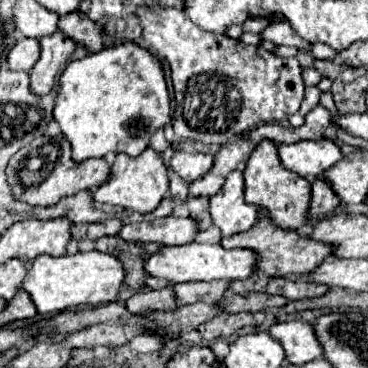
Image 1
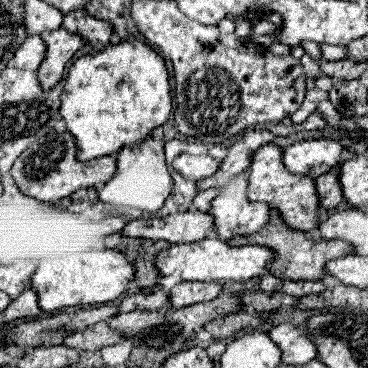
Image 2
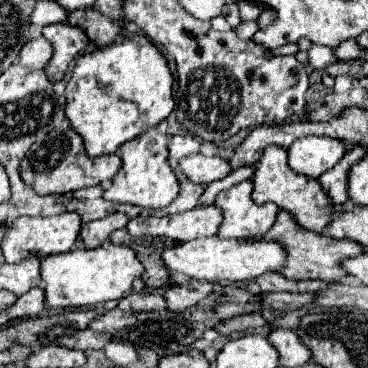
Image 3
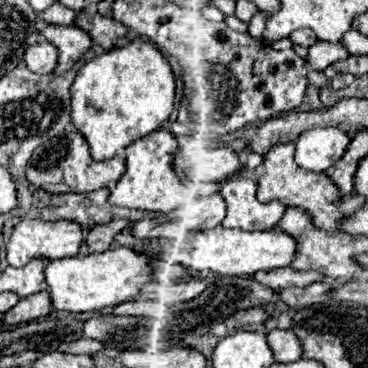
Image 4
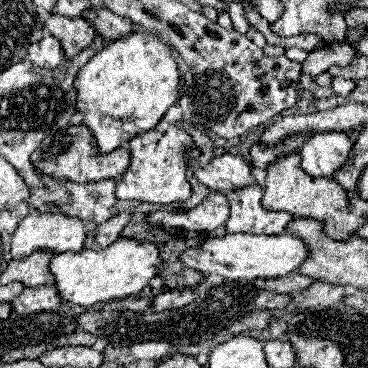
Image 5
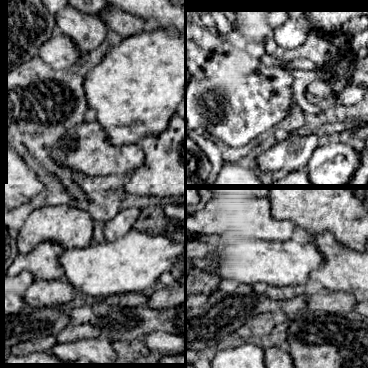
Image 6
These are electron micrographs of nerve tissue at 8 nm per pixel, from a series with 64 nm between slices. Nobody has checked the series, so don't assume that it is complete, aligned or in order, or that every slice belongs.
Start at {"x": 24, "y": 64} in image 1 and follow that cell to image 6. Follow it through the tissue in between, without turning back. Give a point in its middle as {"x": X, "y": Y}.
{"x": 59, "y": 53}

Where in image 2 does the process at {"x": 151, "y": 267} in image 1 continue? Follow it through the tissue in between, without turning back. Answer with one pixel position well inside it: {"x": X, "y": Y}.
{"x": 203, "y": 260}

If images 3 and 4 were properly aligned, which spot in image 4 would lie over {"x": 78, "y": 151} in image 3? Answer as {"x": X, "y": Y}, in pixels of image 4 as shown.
{"x": 78, "y": 156}

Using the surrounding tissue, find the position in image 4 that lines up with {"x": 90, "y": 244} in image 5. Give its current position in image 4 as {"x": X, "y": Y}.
{"x": 90, "y": 249}

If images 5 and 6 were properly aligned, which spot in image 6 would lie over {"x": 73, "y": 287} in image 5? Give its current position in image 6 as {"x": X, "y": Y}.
{"x": 77, "y": 282}

